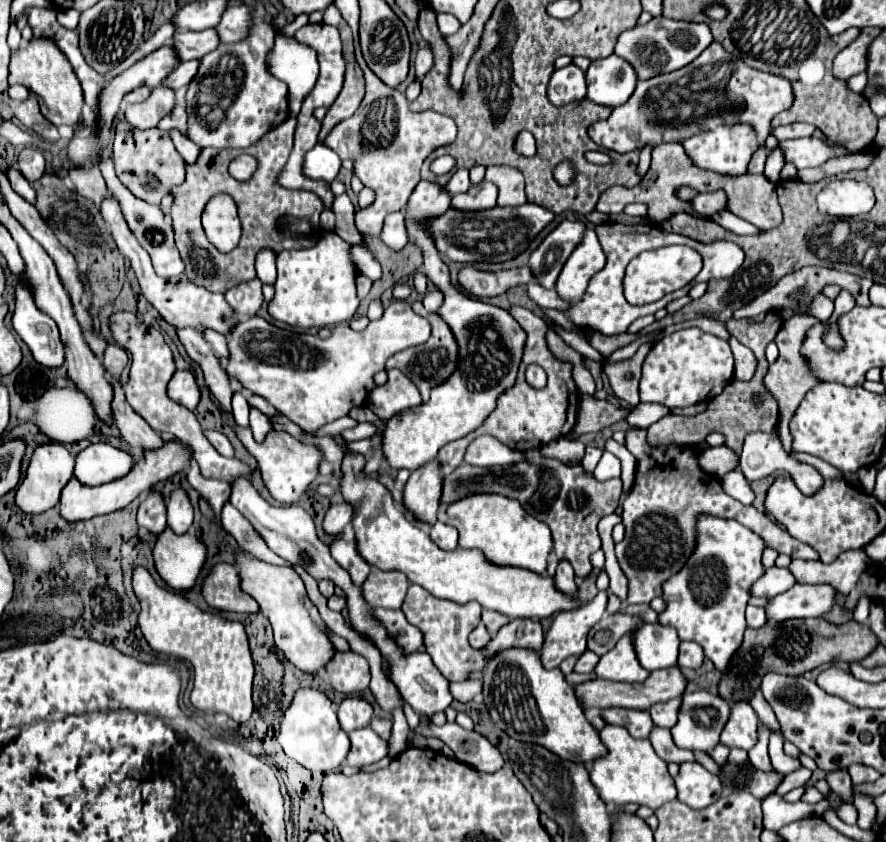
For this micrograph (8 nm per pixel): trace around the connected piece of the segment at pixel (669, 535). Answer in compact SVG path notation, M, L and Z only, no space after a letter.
M629 429L625 437L625 447L635 455L635 483L631 493L623 501L623 525L625 539L615 543L615 555L629 579L629 603L651 603L651 599L661 597L661 585L679 573L689 561L693 549L697 547L697 517L713 515L735 519L765 541L765 547L775 549L777 553L789 555L791 559L809 559L815 561L819 555L805 543L793 539L783 527L771 521L765 513L757 511L751 505L743 505L723 493L719 479L701 471L697 465L697 449L673 447L669 451L653 449L645 441L645 429Z

